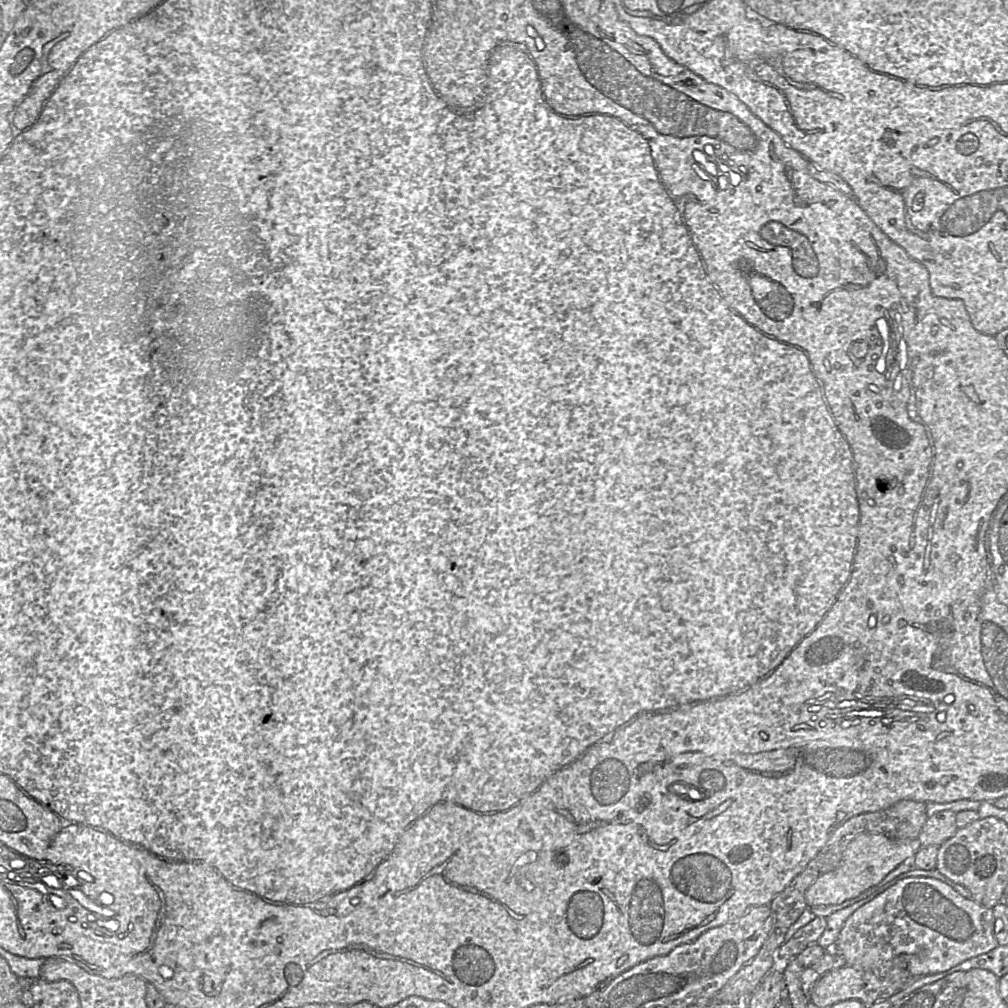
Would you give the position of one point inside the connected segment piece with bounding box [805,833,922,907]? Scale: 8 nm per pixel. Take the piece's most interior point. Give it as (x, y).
(869, 857)

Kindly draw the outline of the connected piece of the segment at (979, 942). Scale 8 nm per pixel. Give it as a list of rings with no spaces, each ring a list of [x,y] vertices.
[[[908,877],[853,912],[845,921],[832,950],[845,958],[845,966],[871,971],[880,978],[918,978],[946,971],[967,959],[987,953],[998,945],[994,935],[992,908],[964,898],[938,879]]]

